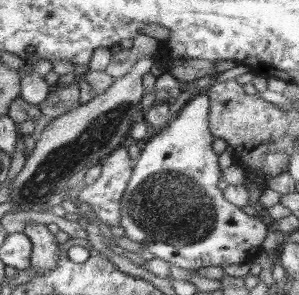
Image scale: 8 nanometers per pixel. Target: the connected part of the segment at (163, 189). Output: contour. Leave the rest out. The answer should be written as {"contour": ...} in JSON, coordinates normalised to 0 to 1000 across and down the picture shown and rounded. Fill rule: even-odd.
{"contour":[[[659,315],[548,437],[482,492],[468,529],[452,539],[435,614],[401,681],[401,766],[415,773],[421,803],[472,824],[518,871],[552,878],[562,895],[609,912],[662,915],[702,898],[746,908],[776,895],[843,892],[870,858],[906,763],[890,739],[829,729],[806,702],[749,675],[749,654],[726,627],[739,607],[739,576],[732,525],[709,508],[719,464],[699,434],[699,376],[702,325],[696,315]]]}

